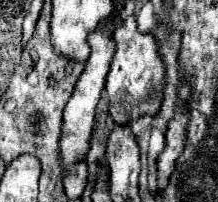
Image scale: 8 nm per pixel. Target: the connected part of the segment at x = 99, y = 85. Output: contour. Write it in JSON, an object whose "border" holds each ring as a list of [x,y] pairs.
{"border":[[[116,17],[104,19],[104,23],[98,25],[96,31],[88,35],[88,45],[90,45],[90,57],[86,61],[84,73],[78,77],[78,83],[74,87],[72,97],[68,99],[64,107],[64,117],[62,117],[62,139],[60,139],[60,151],[62,151],[62,167],[64,173],[68,173],[70,167],[80,163],[86,157],[86,151],[90,149],[90,137],[94,131],[94,111],[100,101],[100,93],[106,85],[106,75],[110,71],[110,63],[114,57],[114,43],[112,43],[112,33],[116,27]]]}

